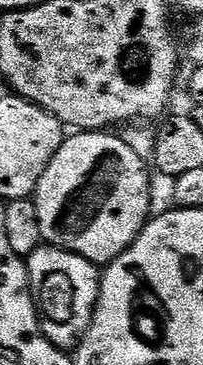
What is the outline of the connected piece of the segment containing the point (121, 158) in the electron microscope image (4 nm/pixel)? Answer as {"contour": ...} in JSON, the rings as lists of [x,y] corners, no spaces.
{"contour":[[[77,131],[70,134],[62,143],[55,157],[47,165],[35,192],[35,202],[39,213],[41,238],[46,244],[60,247],[82,255],[87,261],[98,265],[113,262],[109,256],[109,205],[113,191],[137,191],[137,195],[151,197],[149,175],[145,172],[146,160],[135,153],[129,141],[116,139],[113,133],[96,131]]]}

